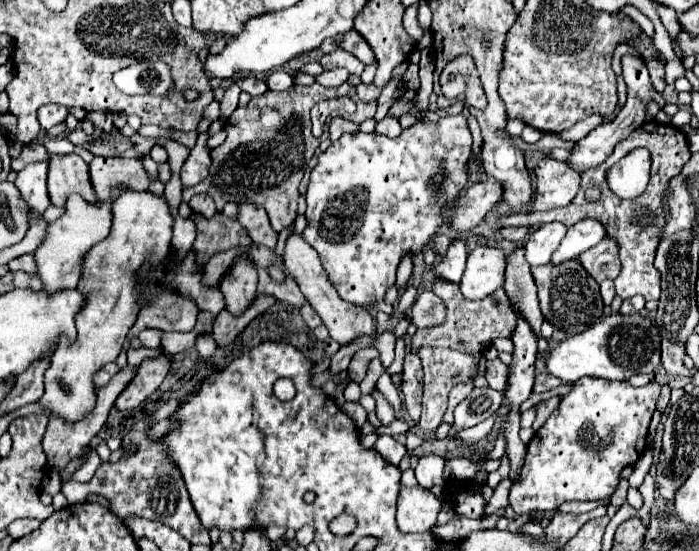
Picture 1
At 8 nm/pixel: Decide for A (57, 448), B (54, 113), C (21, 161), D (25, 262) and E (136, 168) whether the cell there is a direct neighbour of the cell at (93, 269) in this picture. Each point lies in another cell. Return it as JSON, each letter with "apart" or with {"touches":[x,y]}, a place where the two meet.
{"A":{"touches":[80,418]},"B":"apart","C":"apart","D":"apart","E":{"touches":[136,190]}}

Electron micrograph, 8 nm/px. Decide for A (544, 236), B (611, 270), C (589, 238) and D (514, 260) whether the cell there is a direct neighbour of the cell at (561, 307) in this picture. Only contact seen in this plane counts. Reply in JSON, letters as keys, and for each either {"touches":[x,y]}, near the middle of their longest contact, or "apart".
{"A":{"touches":[539,265]},"B":{"touches":[587,271]},"C":{"touches":[562,262]},"D":{"touches":[536,294]}}

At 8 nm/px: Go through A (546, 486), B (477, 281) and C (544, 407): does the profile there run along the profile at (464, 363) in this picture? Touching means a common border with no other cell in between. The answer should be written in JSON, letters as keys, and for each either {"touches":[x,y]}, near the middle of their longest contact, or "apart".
{"A":"apart","B":"apart","C":"apart"}

